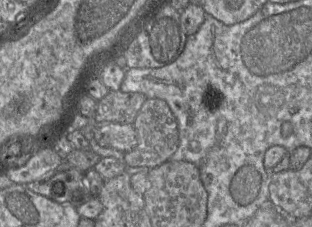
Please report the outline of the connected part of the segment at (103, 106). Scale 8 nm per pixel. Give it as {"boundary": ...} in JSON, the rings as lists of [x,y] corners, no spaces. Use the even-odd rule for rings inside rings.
{"boundary":[[[112,91],[98,101],[92,121],[103,123],[133,124],[147,97],[138,92]]]}

